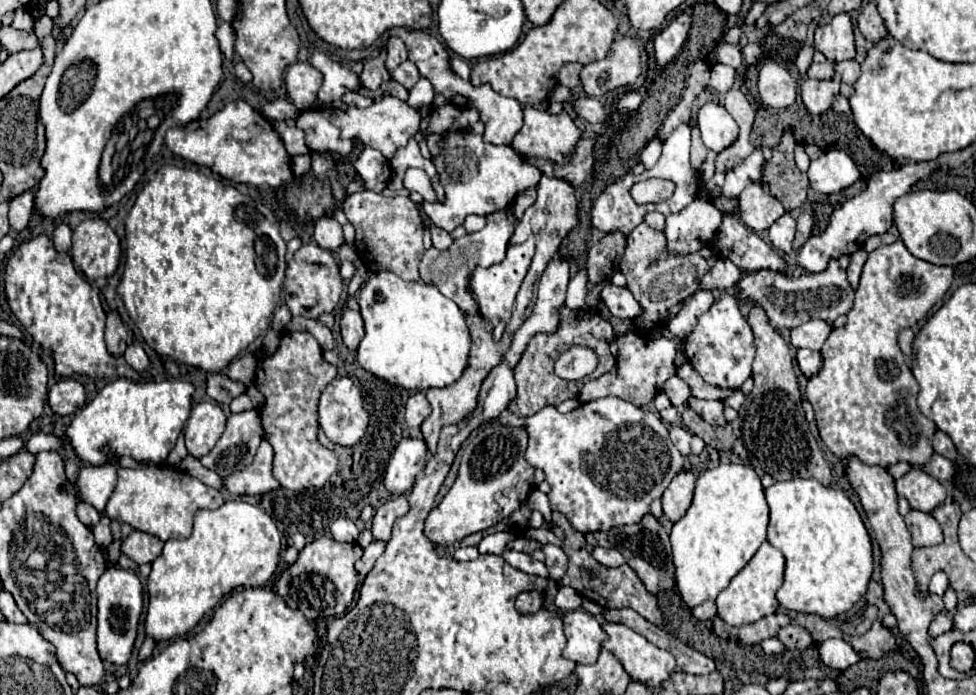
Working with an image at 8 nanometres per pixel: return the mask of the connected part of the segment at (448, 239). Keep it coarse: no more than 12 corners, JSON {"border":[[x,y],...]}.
{"border":[[430,226],[436,249],[448,249],[452,235],[444,229]]}

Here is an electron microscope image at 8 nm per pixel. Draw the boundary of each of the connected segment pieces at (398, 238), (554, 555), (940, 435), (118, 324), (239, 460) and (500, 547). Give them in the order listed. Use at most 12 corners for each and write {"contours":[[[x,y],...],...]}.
{"contours":[[[364,189],[342,209],[372,273],[420,279],[424,219],[410,197]],[[544,545],[548,577],[558,583],[568,567],[566,553]],[[936,431],[936,453],[956,459],[956,447],[944,431]],[[116,311],[106,321],[106,345],[112,355],[126,349],[126,327]],[[232,413],[200,463],[220,477],[242,471],[264,437],[260,413]],[[508,531],[486,535],[478,551],[500,555],[516,535]]]}

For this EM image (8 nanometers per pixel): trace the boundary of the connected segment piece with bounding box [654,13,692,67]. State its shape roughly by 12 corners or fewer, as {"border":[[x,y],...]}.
{"border":[[678,15],[654,37],[656,63],[666,67],[688,39],[690,15]]}

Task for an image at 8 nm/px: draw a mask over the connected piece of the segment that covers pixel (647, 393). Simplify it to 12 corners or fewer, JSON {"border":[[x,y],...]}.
{"border":[[636,331],[580,401],[614,395],[644,407],[676,373],[676,345]]}

